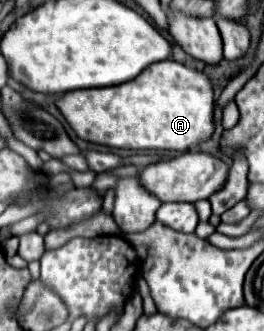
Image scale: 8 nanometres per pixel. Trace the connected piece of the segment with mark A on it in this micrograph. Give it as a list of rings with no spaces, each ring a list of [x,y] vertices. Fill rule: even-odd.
[[[175,60],[151,64],[135,80],[129,80],[121,86],[67,92],[63,94],[63,98],[59,98],[57,106],[79,138],[93,142],[93,144],[109,146],[109,148],[187,152],[199,146],[201,142],[211,140],[215,132],[215,120],[213,120],[215,100],[213,100],[213,84],[209,76],[195,68],[187,68],[185,64],[179,64]]]

